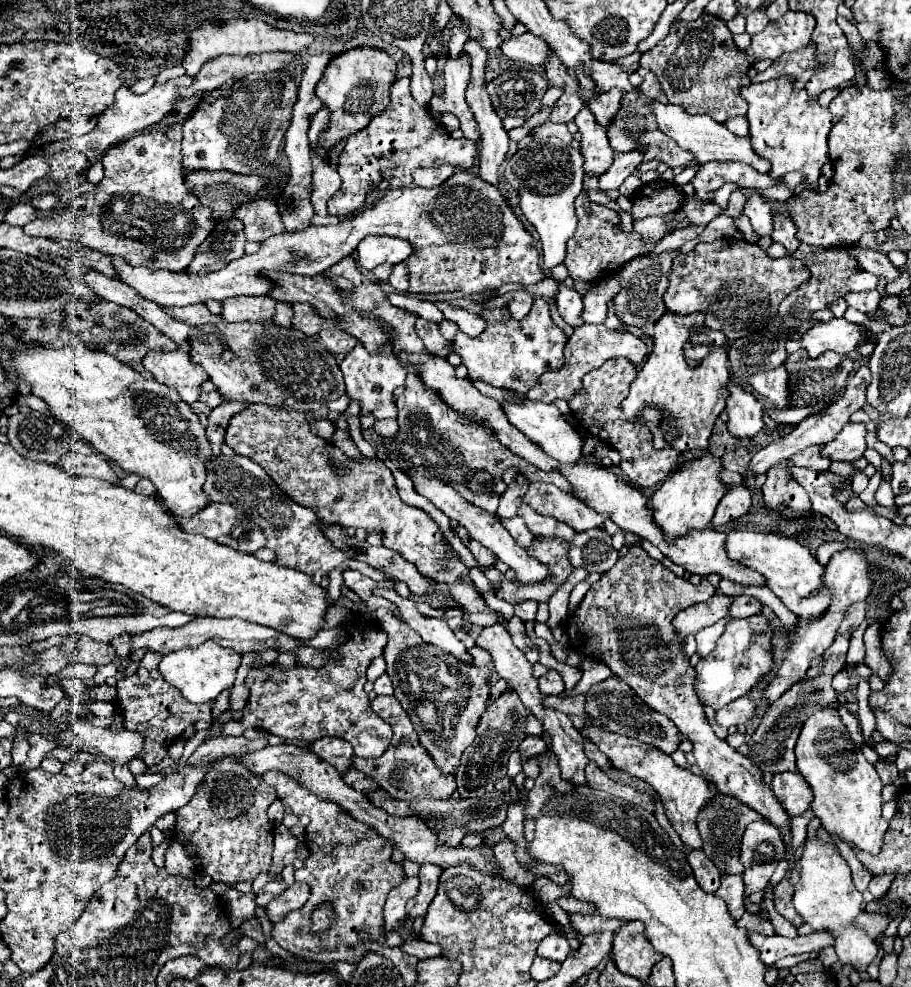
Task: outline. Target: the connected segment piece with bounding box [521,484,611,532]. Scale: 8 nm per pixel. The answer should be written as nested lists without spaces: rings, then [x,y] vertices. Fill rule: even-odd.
[[[529,484],[521,500],[539,514],[559,518],[561,522],[569,524],[575,532],[583,532],[593,526],[603,526],[603,522],[611,518],[607,512],[595,512],[585,502],[573,498],[567,492],[561,492],[553,484]]]

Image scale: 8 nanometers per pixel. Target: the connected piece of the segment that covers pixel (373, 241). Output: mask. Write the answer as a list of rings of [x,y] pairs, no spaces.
[[[365,236],[355,250],[357,260],[365,270],[373,270],[379,264],[398,264],[412,252],[409,242],[391,236]]]

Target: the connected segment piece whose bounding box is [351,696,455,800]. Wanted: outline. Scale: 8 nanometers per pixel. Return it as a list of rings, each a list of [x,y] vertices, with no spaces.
[[[377,696],[371,702],[373,712],[383,718],[385,722],[391,724],[393,728],[393,740],[385,754],[381,758],[359,758],[353,756],[353,766],[355,770],[363,772],[367,778],[375,780],[383,790],[389,792],[393,798],[401,800],[421,800],[421,798],[449,798],[455,792],[455,780],[451,774],[443,774],[435,760],[429,756],[425,748],[421,748],[419,736],[413,730],[413,724],[407,716],[407,712],[401,708],[395,696]]]

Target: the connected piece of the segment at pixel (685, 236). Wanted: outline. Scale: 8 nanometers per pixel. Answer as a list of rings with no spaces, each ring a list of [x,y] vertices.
[[[705,225],[695,226],[695,228],[679,228],[679,230],[675,230],[675,232],[671,232],[671,234],[665,234],[657,244],[655,244],[655,248],[649,252],[649,256],[659,256],[659,254],[663,254],[663,252],[667,252],[667,250],[677,250],[677,248],[681,248],[685,242],[689,242],[689,240],[693,240],[695,236],[701,235],[705,229]]]

